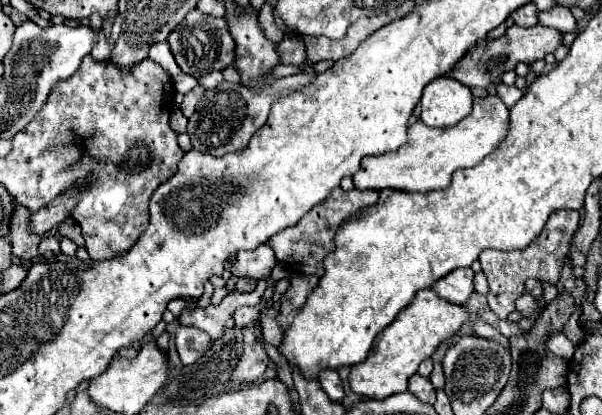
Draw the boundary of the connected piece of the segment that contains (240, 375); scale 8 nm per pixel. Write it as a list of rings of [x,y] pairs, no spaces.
[[[248,324],[246,328],[242,328],[244,334],[244,354],[240,358],[240,364],[236,366],[234,374],[232,374],[232,382],[234,384],[244,384],[244,382],[254,382],[258,380],[268,364],[268,356],[264,346],[256,340],[256,326]]]

